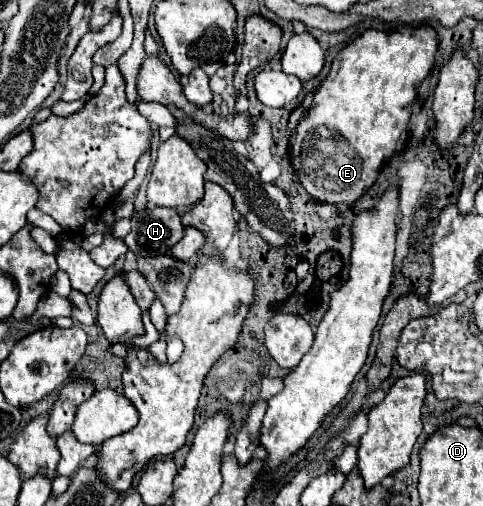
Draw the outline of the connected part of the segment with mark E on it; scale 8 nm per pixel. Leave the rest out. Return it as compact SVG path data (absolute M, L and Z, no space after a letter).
M407 25L403 29L402 32L370 28L354 42L344 46L344 50L334 58L330 74L320 84L312 100L312 108L296 128L296 134L292 138L292 164L306 192L318 202L356 202L364 194L364 190L374 184L384 160L396 152L396 144L402 138L404 128L408 128L412 104L418 98L418 88L430 74L436 60L438 34L432 26Z

